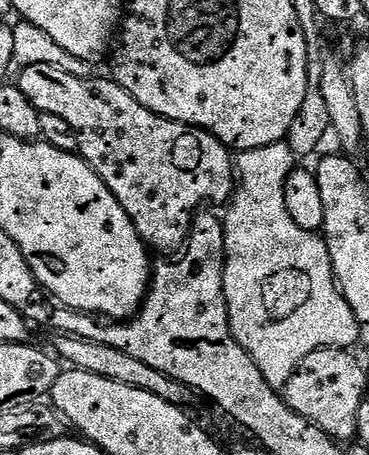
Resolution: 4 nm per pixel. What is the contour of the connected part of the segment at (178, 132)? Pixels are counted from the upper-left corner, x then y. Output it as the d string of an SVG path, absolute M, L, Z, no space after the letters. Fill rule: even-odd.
M48 63L30 64L19 73L18 85L22 92L26 92L26 100L30 100L41 114L57 114L70 124L80 142L80 157L90 164L106 188L110 188L118 204L122 204L130 216L141 240L155 253L157 250L160 256L172 256L185 249L192 233L194 215L201 209L200 202L229 201L234 190L234 154L214 135L150 112L150 108L138 104L138 100L134 100L134 96L111 77L79 78Z

